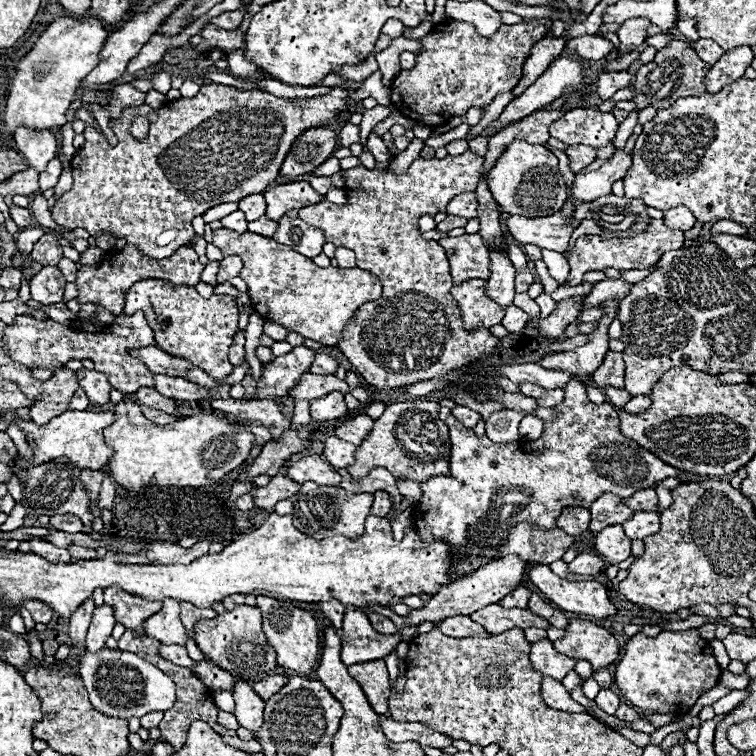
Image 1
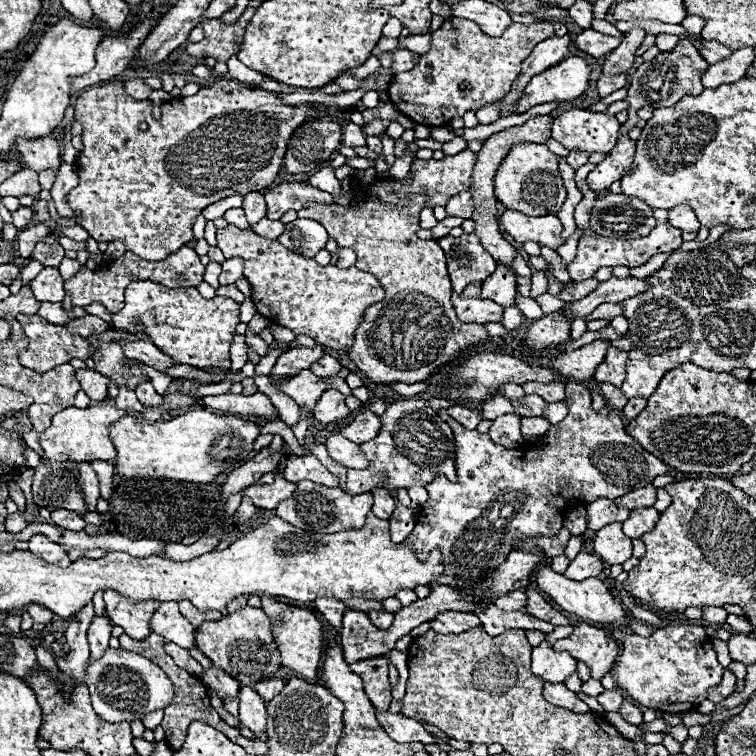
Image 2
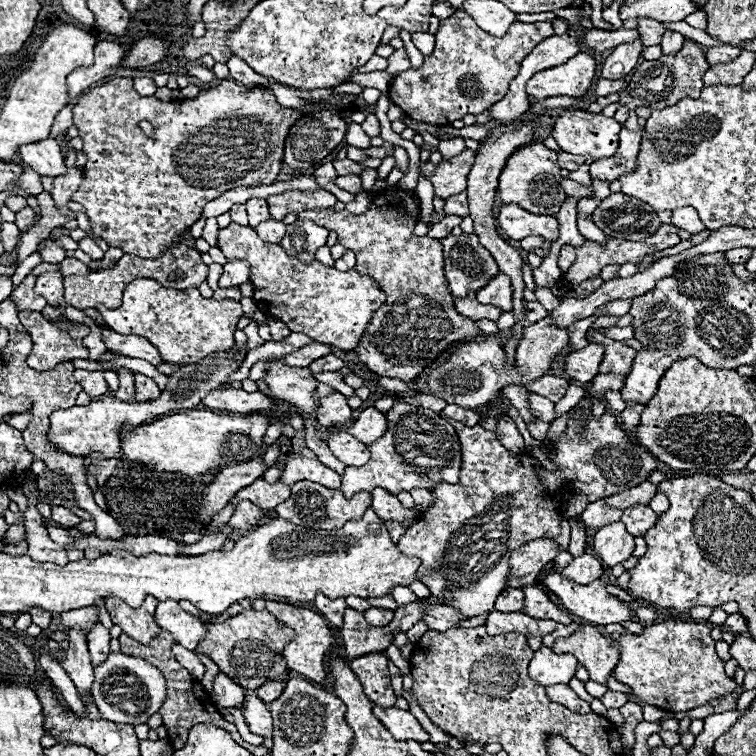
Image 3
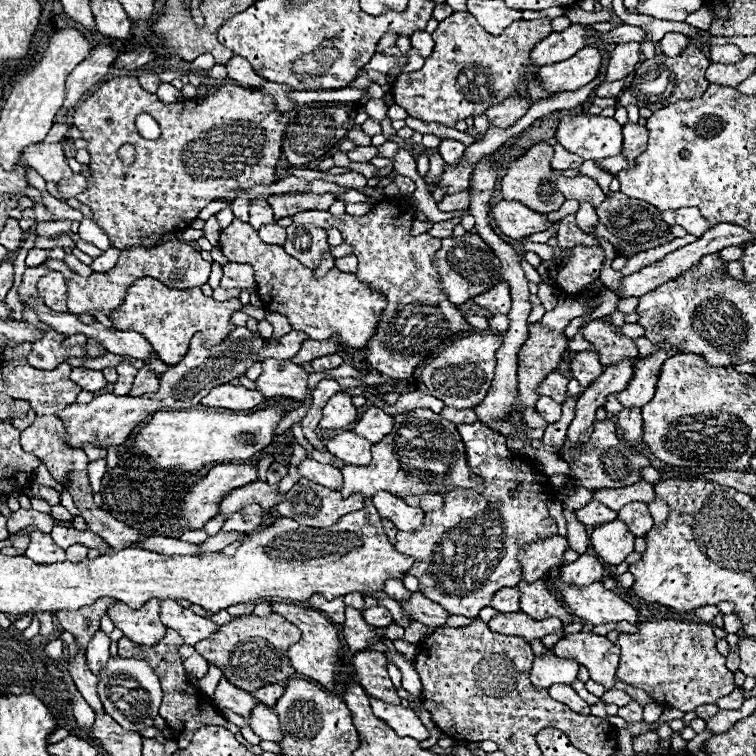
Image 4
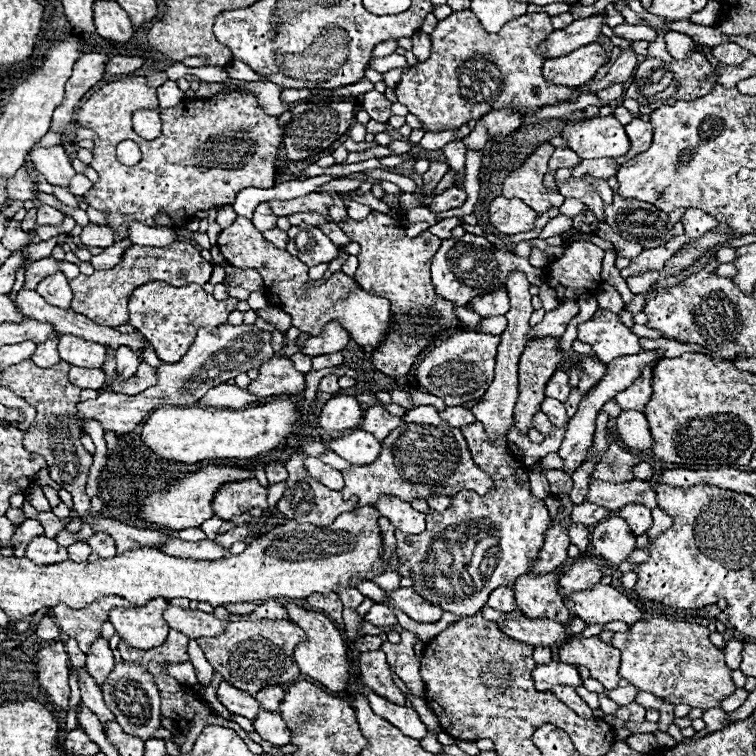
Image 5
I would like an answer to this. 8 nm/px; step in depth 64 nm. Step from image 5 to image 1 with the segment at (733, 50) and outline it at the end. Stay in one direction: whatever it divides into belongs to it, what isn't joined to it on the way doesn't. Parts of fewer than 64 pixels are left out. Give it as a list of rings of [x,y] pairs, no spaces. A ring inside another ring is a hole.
[[[700,38],[700,40],[696,40],[694,44],[692,44],[692,48],[698,52],[698,56],[704,60],[704,62],[708,62],[708,64],[714,64],[722,54],[724,54],[724,50],[714,42],[714,40],[708,40],[708,38]]]

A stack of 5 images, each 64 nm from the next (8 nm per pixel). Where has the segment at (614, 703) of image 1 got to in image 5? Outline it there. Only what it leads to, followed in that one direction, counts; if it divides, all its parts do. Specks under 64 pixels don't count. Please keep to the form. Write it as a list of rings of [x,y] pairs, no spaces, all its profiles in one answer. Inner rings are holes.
[[[628,684],[628,686],[620,686],[620,688],[616,688],[616,690],[612,690],[612,692],[606,692],[618,706],[628,706],[628,704],[632,704],[634,700],[636,700],[636,696],[638,696],[638,688],[636,686],[632,686],[632,684]]]

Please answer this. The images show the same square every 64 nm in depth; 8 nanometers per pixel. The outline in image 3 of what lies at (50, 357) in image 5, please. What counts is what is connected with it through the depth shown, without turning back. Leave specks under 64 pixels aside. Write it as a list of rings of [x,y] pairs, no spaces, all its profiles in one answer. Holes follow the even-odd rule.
[[[22,310],[18,316],[34,342],[26,358],[30,368],[44,372],[56,368],[62,360],[88,358],[88,350],[80,340],[72,340],[68,332],[52,326],[40,312]]]

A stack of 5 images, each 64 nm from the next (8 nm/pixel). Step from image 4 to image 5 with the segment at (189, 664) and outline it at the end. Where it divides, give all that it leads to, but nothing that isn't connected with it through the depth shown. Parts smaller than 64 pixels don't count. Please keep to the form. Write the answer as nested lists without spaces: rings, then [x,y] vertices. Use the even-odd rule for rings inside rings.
[[[190,640],[188,644],[188,654],[190,654],[190,660],[194,664],[194,670],[196,670],[196,676],[198,680],[204,684],[204,686],[210,686],[212,684],[212,678],[214,678],[214,668],[208,664],[206,656],[202,654],[200,646],[196,640]]]

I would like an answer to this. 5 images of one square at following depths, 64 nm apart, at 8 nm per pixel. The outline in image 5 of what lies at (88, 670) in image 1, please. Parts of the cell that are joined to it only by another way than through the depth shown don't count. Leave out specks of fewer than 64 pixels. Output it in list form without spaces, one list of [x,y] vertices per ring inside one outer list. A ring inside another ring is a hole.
[[[116,664],[106,682],[102,684],[102,694],[108,704],[108,708],[114,712],[116,722],[124,728],[124,732],[132,736],[140,736],[140,740],[150,740],[154,738],[154,732],[160,728],[160,696],[158,688],[152,680],[152,674],[148,674],[142,666],[138,664]]]

